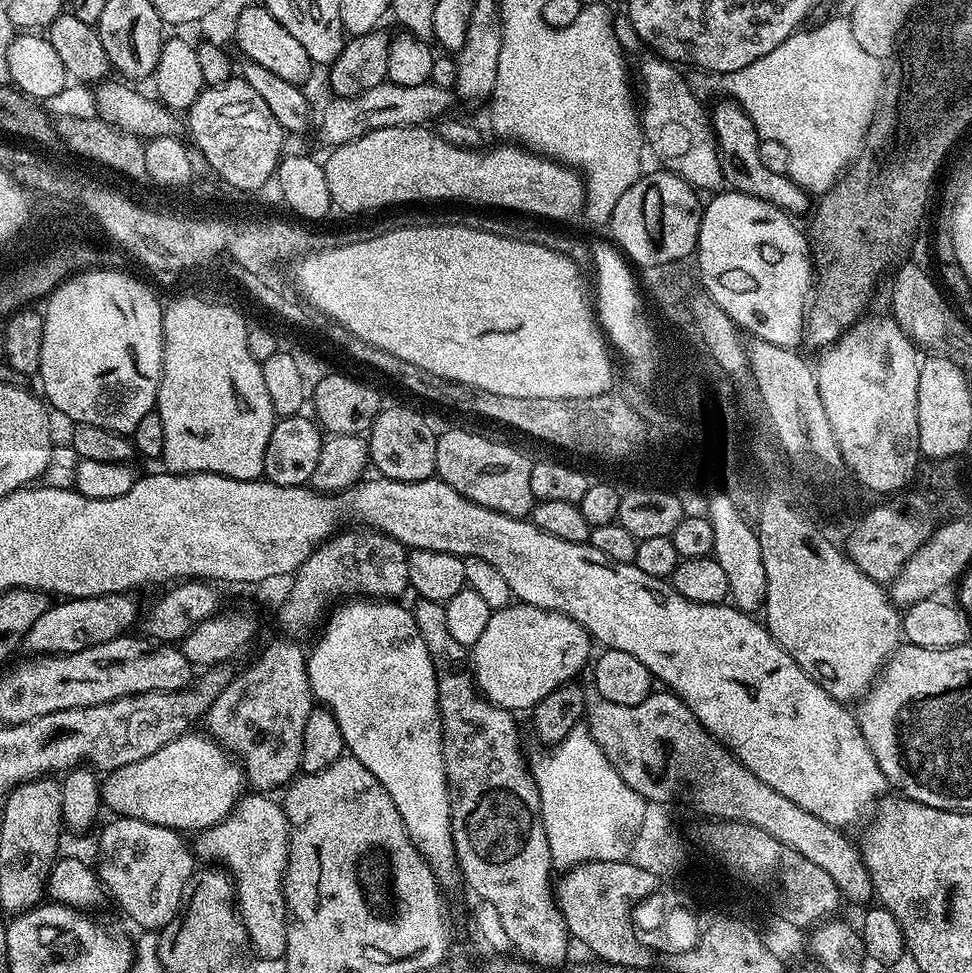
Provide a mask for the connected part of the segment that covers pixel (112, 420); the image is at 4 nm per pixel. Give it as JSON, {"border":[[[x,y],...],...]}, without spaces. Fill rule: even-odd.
{"border":[[[94,267],[91,270],[78,271],[57,285],[47,297],[48,305],[42,308],[44,329],[42,330],[42,362],[38,373],[38,381],[44,387],[42,396],[53,409],[56,408],[72,424],[89,424],[102,426],[102,430],[110,430],[117,434],[131,434],[134,426],[146,413],[156,406],[156,395],[160,389],[160,371],[164,369],[164,308],[162,300],[155,296],[140,280],[135,280],[128,270],[117,270],[110,267]]]}

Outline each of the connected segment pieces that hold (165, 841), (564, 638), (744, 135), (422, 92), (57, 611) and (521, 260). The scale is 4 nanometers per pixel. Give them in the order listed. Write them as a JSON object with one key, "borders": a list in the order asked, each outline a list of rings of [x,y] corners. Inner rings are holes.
{"borders":[[[[116,816],[100,832],[100,849],[96,852],[94,867],[100,877],[105,893],[116,899],[116,904],[137,924],[140,930],[165,928],[180,912],[184,903],[184,887],[193,872],[197,871],[198,860],[183,835],[166,826],[154,826],[154,822],[142,822],[138,818]]],[[[513,602],[508,607],[495,609],[491,613],[485,630],[470,647],[471,674],[479,695],[490,703],[509,710],[530,710],[538,702],[542,702],[542,698],[546,698],[550,690],[575,681],[576,675],[584,667],[584,671],[589,667],[588,651],[591,648],[594,648],[593,641],[579,620],[570,618],[564,612],[551,612],[541,608],[539,604]]],[[[724,98],[725,100],[717,106],[716,109],[711,109],[710,121],[712,123],[712,132],[716,135],[716,149],[720,155],[720,165],[724,171],[725,185],[731,191],[741,192],[747,196],[758,198],[762,202],[770,202],[775,208],[781,208],[783,212],[789,214],[797,214],[796,212],[809,211],[808,200],[810,200],[809,193],[793,182],[791,176],[787,174],[774,174],[774,170],[766,170],[766,166],[762,166],[762,162],[758,158],[758,146],[760,145],[760,137],[756,134],[756,127],[754,122],[750,122],[750,118],[740,108],[740,105],[731,98]]],[[[385,82],[357,96],[332,98],[320,116],[320,140],[327,146],[335,146],[383,128],[426,126],[443,117],[449,111],[447,108],[451,106],[452,100],[452,88],[443,88],[431,82],[418,86],[398,86]]],[[[111,592],[105,596],[61,599],[48,607],[42,618],[34,622],[34,626],[30,626],[22,641],[23,647],[28,647],[32,654],[65,656],[78,650],[86,650],[90,646],[102,646],[102,642],[110,642],[125,635],[135,620],[137,623],[142,608],[136,605],[134,597],[135,595],[127,592]]],[[[457,222],[451,224],[424,224],[421,228],[392,228],[389,232],[380,232],[377,236],[365,235],[360,242],[349,245],[338,245],[336,248],[311,252],[295,261],[296,278],[294,285],[297,292],[313,304],[318,311],[331,318],[336,324],[341,324],[363,342],[381,347],[395,355],[412,362],[431,374],[454,382],[466,383],[467,386],[488,390],[493,394],[505,395],[509,398],[564,398],[564,399],[594,399],[611,393],[612,390],[612,358],[610,345],[604,332],[597,324],[597,317],[590,296],[584,293],[584,284],[580,281],[581,269],[570,257],[542,245],[530,242],[511,240],[496,233],[483,232],[482,229],[468,229]],[[336,260],[344,269],[340,276],[344,285],[336,288]]]]}

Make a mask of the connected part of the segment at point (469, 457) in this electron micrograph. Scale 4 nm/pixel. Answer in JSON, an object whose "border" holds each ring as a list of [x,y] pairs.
{"border":[[[452,428],[449,432],[441,431],[436,437],[435,475],[450,485],[452,491],[462,494],[479,507],[505,516],[519,517],[520,508],[524,514],[531,513],[534,503],[530,490],[531,469],[532,464],[520,457],[518,449],[499,444],[496,440],[487,440],[476,432]]]}

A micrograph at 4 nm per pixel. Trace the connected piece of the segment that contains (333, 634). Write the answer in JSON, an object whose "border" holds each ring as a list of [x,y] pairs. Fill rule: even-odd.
{"border":[[[352,598],[347,602],[341,603],[339,606],[333,607],[331,609],[332,617],[325,619],[322,624],[322,629],[324,628],[324,633],[320,636],[320,641],[317,642],[316,645],[313,646],[312,652],[307,653],[306,661],[308,664],[308,681],[310,682],[310,686],[312,687],[312,695],[315,697],[317,701],[323,707],[327,708],[330,714],[334,714],[334,718],[338,722],[338,730],[342,730],[342,738],[344,739],[344,747],[347,751],[357,760],[358,762],[362,762],[362,766],[366,766],[366,770],[370,770],[370,774],[374,774],[374,778],[378,778],[378,782],[382,782],[382,786],[386,790],[386,794],[390,794],[390,802],[394,802],[394,806],[398,806],[398,814],[402,814],[402,822],[406,826],[406,834],[410,838],[410,842],[414,842],[414,846],[418,850],[418,854],[422,854],[422,858],[427,862],[429,866],[431,866],[432,871],[436,873],[437,879],[446,881],[451,878],[452,872],[457,871],[457,860],[455,854],[455,846],[454,846],[454,838],[451,836],[451,806],[450,806],[450,798],[448,797],[448,782],[447,782],[447,774],[446,774],[446,763],[443,761],[443,730],[442,730],[442,722],[440,721],[439,716],[439,704],[436,701],[438,698],[438,689],[437,683],[435,682],[435,672],[434,672],[434,664],[430,658],[430,651],[426,648],[426,643],[422,640],[419,634],[419,630],[415,624],[415,620],[413,617],[413,613],[409,611],[407,608],[404,609],[400,604],[391,604],[393,601],[388,598]]]}

